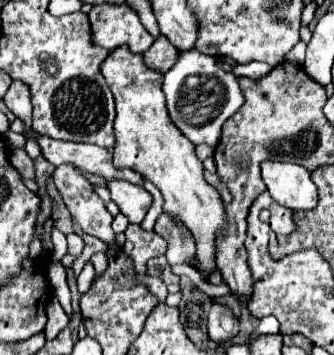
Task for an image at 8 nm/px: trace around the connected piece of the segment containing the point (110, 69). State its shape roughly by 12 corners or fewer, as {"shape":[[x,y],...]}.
{"shape":[[117,48],[113,164],[153,182],[209,280],[227,226],[203,162],[171,124],[163,76]]}

